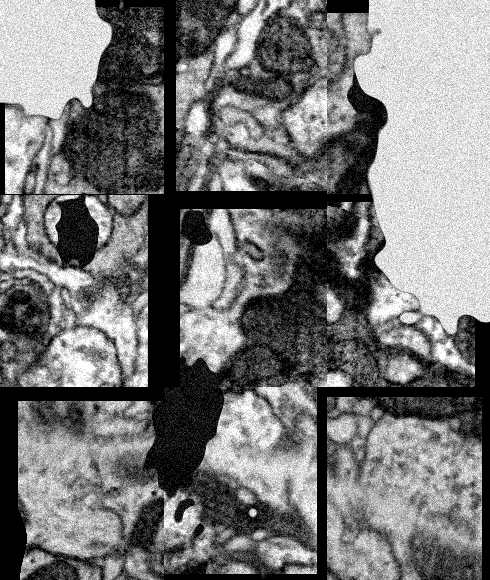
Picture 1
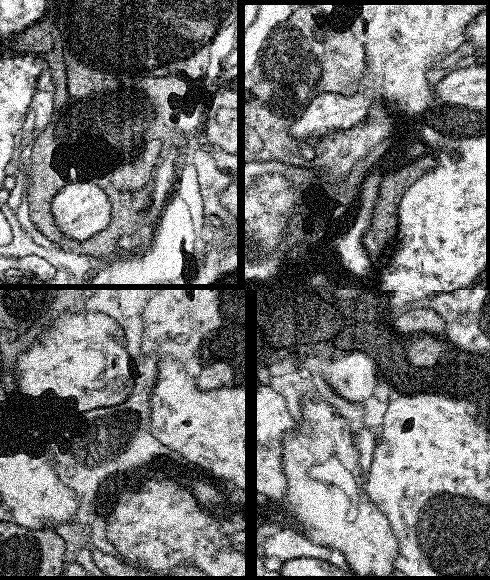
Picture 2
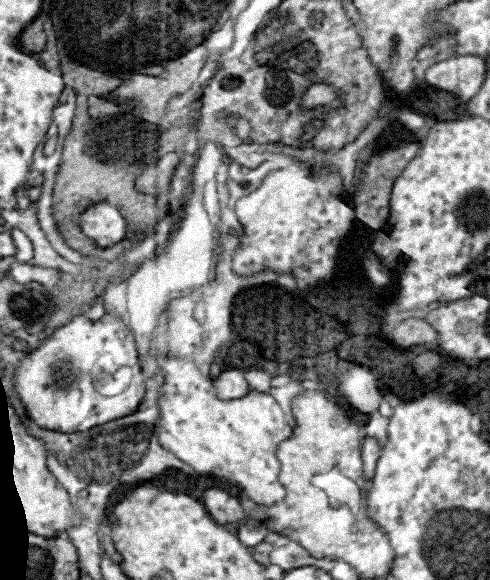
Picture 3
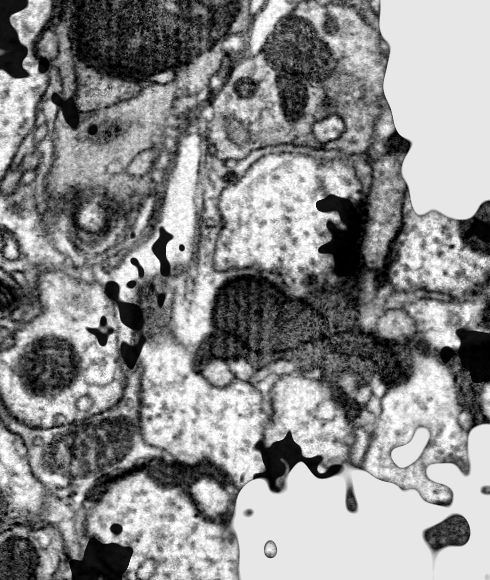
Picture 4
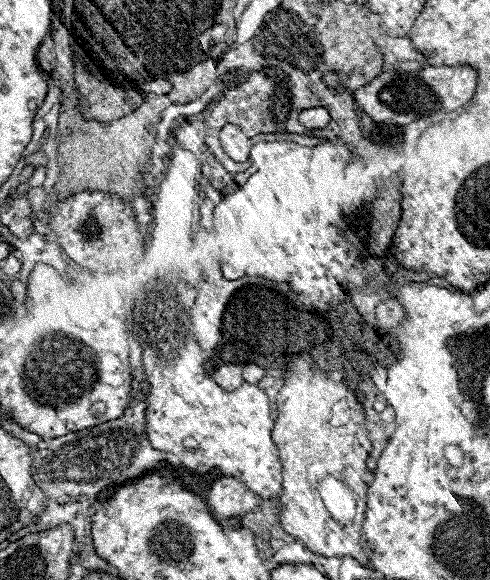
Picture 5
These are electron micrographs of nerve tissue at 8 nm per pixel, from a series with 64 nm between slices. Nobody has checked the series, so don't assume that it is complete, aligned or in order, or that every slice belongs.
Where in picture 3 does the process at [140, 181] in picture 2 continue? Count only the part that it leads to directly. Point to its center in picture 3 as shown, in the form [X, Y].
[157, 178]

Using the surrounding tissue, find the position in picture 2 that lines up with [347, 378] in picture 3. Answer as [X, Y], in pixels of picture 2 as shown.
[345, 366]

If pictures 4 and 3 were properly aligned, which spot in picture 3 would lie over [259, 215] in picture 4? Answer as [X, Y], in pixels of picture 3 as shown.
[272, 222]

